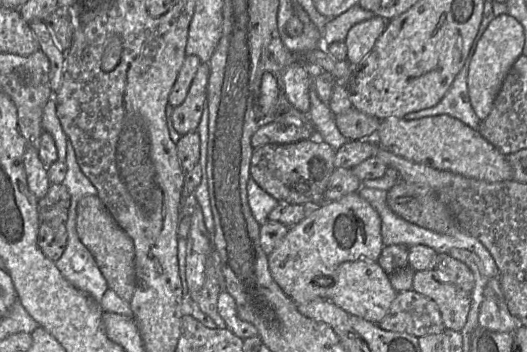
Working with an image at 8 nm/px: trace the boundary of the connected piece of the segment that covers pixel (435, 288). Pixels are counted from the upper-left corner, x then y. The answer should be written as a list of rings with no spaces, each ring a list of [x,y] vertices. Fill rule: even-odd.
[[[437,269],[415,271],[412,290],[432,299],[438,306],[445,329],[461,332],[471,308],[471,297],[456,288]]]

